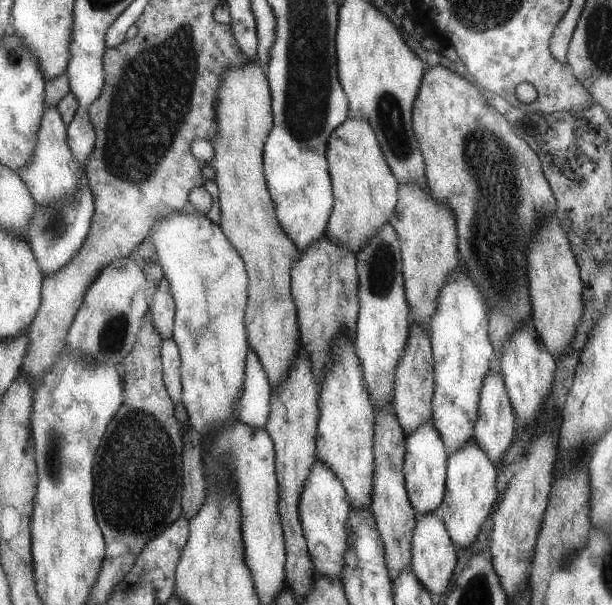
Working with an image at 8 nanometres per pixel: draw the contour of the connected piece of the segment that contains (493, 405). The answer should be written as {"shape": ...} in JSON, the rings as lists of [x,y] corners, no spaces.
{"shape":[[[489,368],[482,384],[478,417],[474,426],[474,439],[494,465],[499,464],[505,458],[508,448],[513,442],[513,436],[515,436],[515,416],[513,412],[501,372],[497,368]]]}

